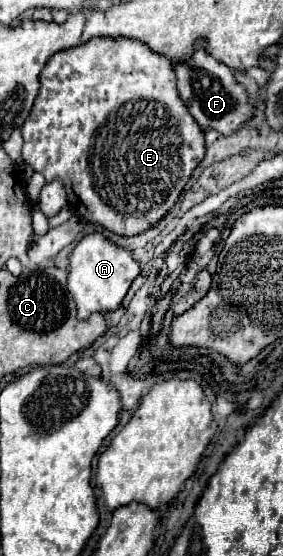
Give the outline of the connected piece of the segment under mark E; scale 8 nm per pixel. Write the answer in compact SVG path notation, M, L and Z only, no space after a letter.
M90 38L82 46L74 46L70 50L60 50L58 54L50 56L50 62L46 62L42 74L40 74L40 90L38 98L34 100L34 106L26 118L26 124L22 126L22 138L24 138L24 148L22 148L22 158L26 164L30 164L36 172L44 174L46 182L60 178L66 186L68 192L68 206L74 214L78 214L86 222L102 224L104 228L122 234L122 236L134 236L150 226L154 226L178 200L180 192L184 190L192 170L200 164L204 158L204 136L202 128L196 124L196 120L190 116L186 104L180 100L178 90L176 90L176 78L172 72L172 62L162 56L154 54L144 42L136 42L134 38Z

